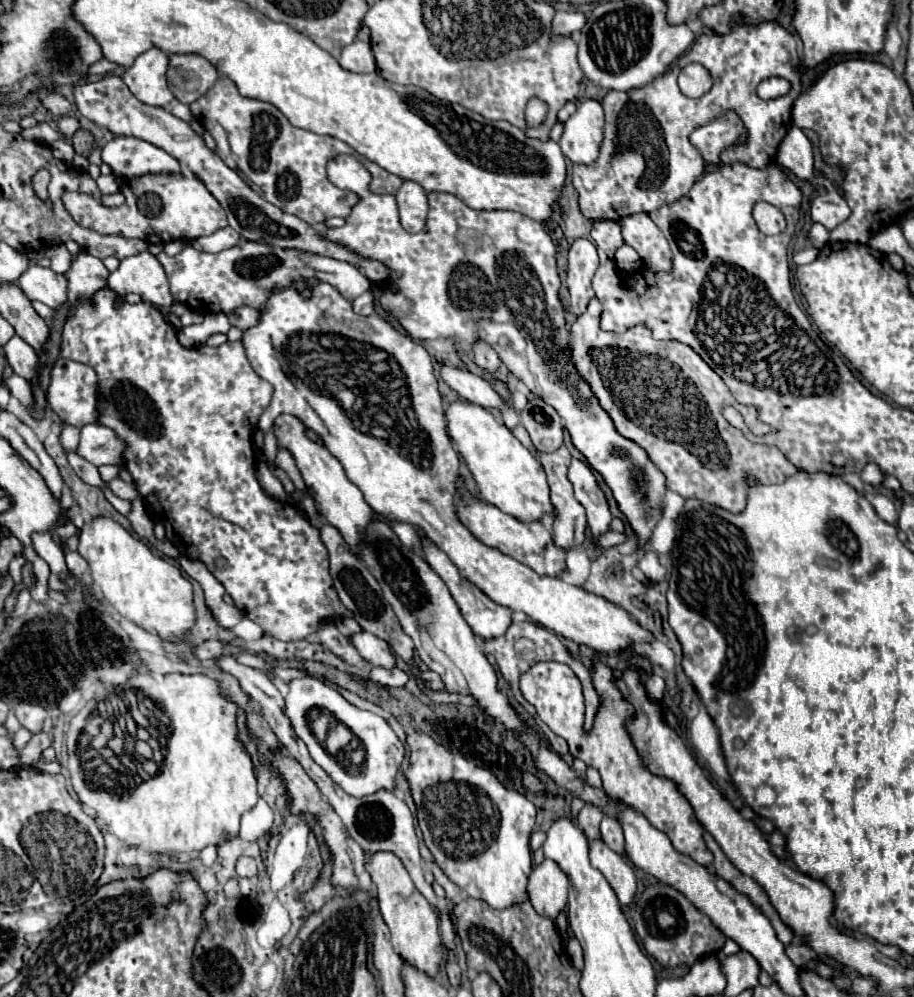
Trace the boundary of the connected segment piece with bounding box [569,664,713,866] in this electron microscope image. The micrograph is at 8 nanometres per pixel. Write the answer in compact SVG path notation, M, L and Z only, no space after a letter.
M595 664L593 668L593 684L597 692L601 694L601 708L595 716L593 724L593 736L581 736L577 744L573 744L571 754L579 760L583 760L587 766L593 766L599 770L603 778L603 788L609 796L619 798L627 806L631 806L635 812L643 814L657 830L665 832L673 844L673 848L689 858L693 858L701 866L713 864L713 854L707 848L703 840L703 826L697 822L691 804L685 800L683 794L679 794L677 786L667 780L653 776L645 766L641 756L637 754L635 746L631 744L629 734L625 732L625 720L631 716L629 702L621 700L621 692L613 684L613 672L605 664Z

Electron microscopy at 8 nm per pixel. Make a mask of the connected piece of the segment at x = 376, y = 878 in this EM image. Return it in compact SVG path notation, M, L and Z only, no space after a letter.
M377 852L373 854L371 862L367 864L367 872L371 874L373 882L377 884L379 896L379 910L383 914L385 924L391 932L391 944L395 952L419 972L425 972L431 978L437 978L441 964L443 964L443 942L437 932L437 914L425 896L415 888L409 872L401 864L401 860L391 852Z

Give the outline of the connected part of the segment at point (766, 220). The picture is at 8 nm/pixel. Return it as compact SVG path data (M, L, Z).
M757 202L753 208L753 218L763 234L779 234L785 228L785 216L773 204Z

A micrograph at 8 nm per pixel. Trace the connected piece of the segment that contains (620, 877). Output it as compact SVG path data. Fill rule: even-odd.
M595 840L589 844L591 852L591 864L607 878L607 882L611 884L611 888L615 890L623 912L629 912L635 900L635 892L637 892L637 880L635 880L635 872L629 866L627 860L623 860L617 852L613 852L603 840Z

